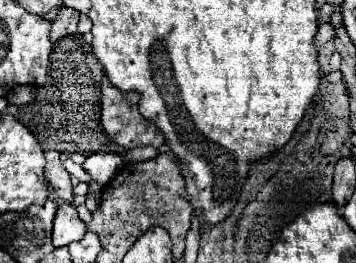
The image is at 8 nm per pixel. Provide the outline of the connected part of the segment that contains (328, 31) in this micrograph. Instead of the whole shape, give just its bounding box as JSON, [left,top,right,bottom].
[315,22,333,48]

